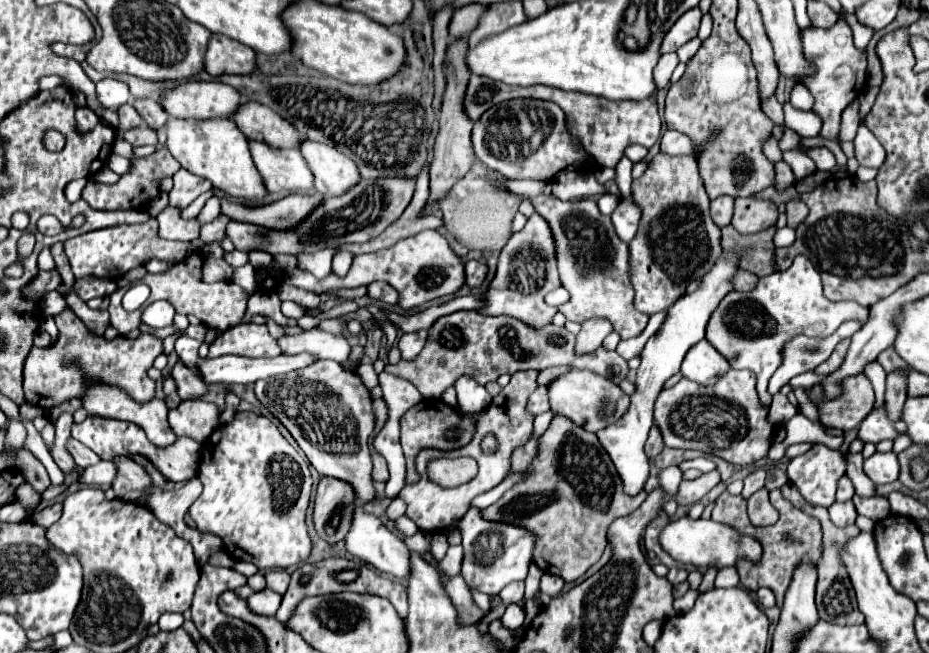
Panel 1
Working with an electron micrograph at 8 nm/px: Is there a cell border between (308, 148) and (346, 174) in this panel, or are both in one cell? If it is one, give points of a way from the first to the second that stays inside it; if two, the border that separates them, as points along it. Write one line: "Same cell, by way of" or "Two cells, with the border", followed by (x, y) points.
Same cell, by way of (346, 169)

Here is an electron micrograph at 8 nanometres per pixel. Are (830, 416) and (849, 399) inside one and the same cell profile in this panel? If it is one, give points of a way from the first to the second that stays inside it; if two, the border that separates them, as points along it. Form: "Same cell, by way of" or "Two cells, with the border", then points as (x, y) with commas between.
Same cell, by way of (836, 407)

